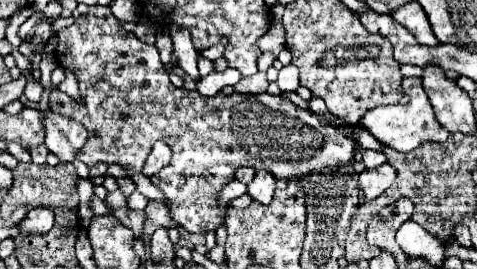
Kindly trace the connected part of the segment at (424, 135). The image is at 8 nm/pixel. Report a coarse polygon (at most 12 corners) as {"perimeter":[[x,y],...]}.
{"perimeter":[[402,78],[408,104],[376,106],[360,118],[396,152],[446,142],[420,78]]}

